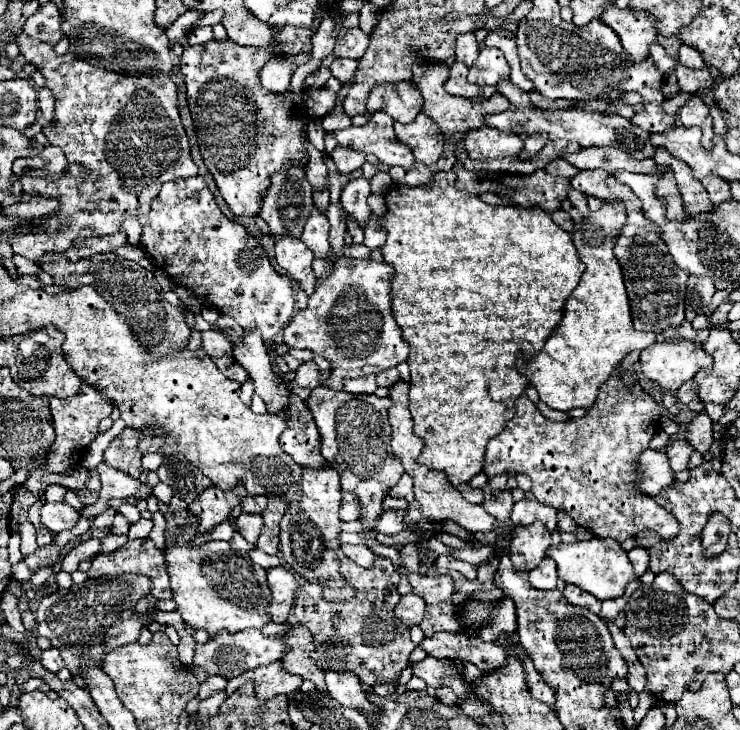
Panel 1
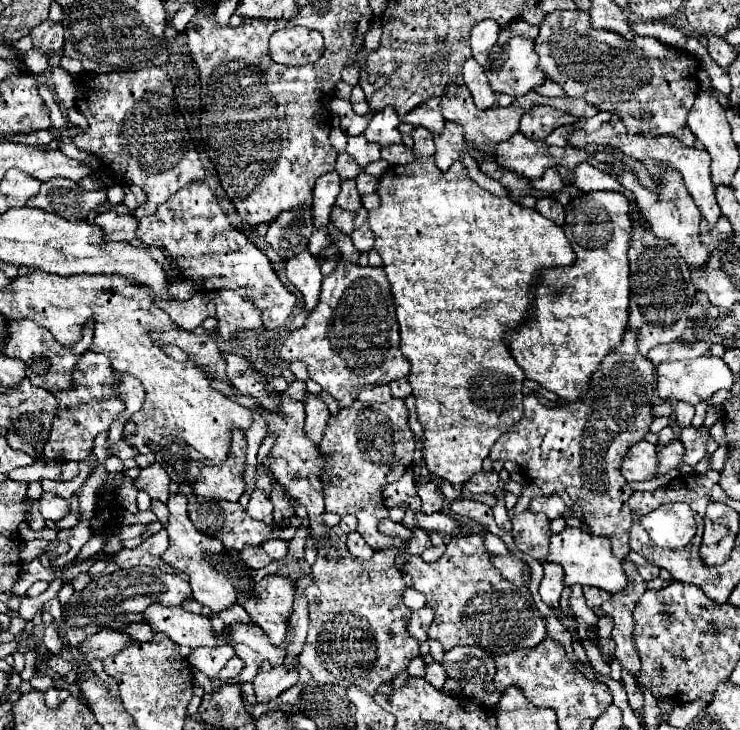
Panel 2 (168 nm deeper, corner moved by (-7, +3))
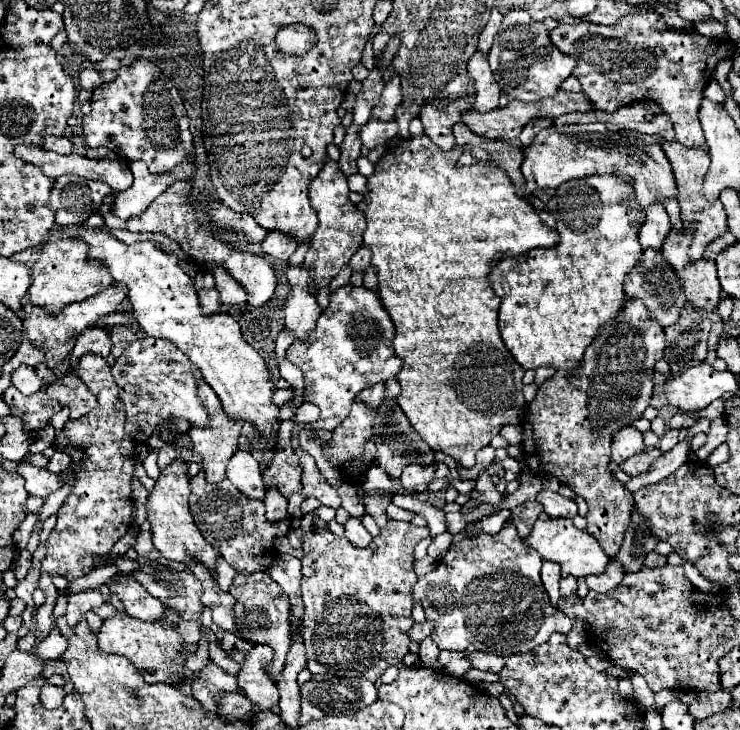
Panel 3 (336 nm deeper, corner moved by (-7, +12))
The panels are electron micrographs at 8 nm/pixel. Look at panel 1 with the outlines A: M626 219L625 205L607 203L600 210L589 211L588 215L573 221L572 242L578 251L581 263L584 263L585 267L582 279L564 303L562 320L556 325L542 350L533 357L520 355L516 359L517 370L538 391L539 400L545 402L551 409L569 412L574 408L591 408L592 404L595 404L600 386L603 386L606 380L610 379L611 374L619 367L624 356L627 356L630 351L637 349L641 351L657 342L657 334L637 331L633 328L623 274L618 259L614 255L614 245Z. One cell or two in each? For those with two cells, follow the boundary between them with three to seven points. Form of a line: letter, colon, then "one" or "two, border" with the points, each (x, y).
A: one

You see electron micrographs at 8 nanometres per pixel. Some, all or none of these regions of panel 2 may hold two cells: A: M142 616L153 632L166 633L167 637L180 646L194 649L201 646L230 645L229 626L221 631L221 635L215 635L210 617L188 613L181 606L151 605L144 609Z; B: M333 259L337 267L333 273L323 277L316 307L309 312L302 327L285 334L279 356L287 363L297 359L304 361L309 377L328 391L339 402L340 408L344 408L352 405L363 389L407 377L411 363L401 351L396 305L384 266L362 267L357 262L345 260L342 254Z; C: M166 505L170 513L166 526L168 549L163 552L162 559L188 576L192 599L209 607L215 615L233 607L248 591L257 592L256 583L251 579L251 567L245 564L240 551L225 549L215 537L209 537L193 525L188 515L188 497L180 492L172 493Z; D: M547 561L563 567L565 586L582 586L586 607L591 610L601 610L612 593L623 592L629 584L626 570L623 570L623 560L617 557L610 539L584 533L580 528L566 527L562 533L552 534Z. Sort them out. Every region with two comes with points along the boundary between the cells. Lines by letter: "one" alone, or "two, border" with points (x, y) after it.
A: one
B: one
C: one
D: two, border (582, 586), (586, 584), (602, 588), (610, 594)

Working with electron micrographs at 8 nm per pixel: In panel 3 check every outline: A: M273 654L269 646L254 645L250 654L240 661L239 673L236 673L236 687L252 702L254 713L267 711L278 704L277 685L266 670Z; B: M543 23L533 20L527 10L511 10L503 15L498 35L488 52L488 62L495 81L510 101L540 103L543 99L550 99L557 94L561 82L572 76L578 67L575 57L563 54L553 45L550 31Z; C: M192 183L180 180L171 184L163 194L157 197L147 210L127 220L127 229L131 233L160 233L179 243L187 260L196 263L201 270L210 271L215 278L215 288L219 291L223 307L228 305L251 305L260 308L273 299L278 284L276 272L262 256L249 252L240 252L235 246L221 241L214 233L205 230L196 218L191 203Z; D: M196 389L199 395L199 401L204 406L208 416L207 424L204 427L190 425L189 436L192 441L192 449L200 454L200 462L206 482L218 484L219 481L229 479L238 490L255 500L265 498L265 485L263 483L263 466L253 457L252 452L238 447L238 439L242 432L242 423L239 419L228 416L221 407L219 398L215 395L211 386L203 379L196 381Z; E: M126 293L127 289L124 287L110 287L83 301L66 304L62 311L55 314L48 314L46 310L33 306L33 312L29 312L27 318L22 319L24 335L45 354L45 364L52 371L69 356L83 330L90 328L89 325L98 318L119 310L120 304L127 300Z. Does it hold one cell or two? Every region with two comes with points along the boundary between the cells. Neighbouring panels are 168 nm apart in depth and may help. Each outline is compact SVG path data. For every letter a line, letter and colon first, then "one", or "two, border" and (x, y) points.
A: one
B: one
C: two, border (210, 270), (214, 265), (224, 267), (247, 292), (248, 304)
D: two, border (238, 447), (226, 464), (226, 476)
E: one

